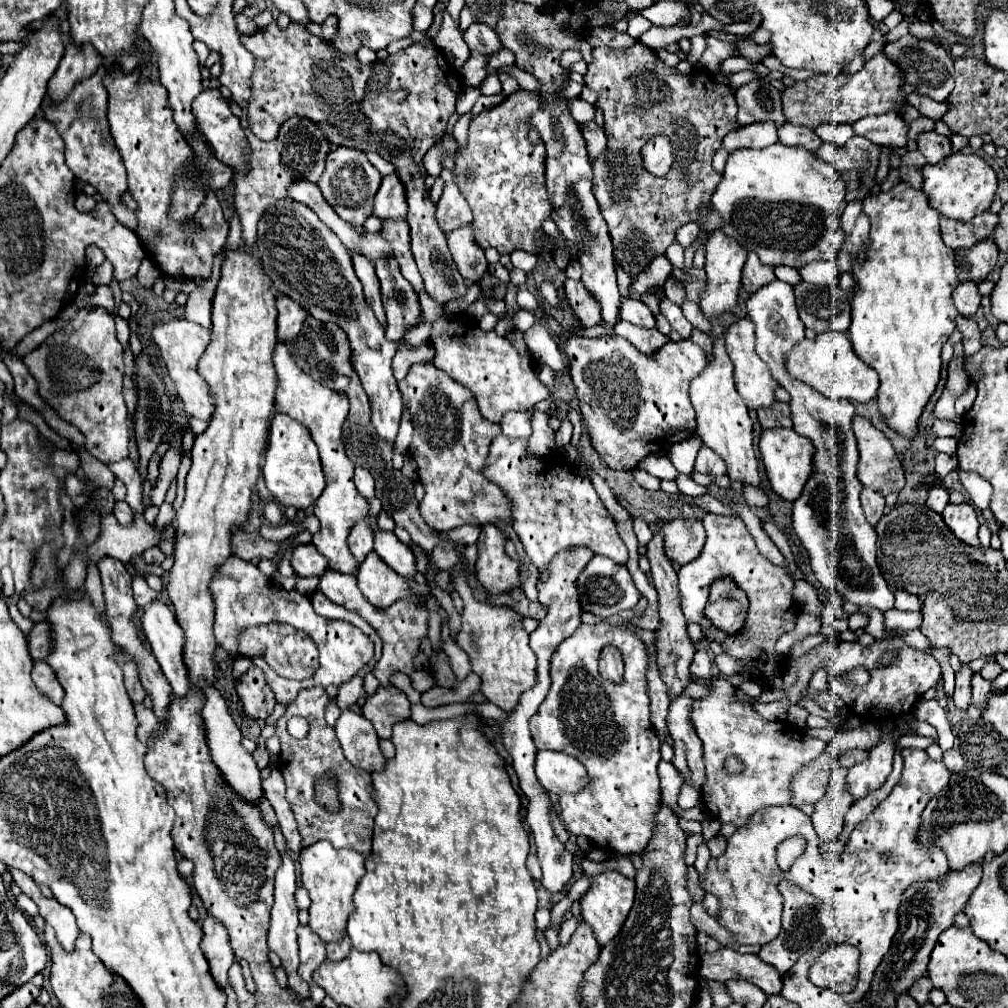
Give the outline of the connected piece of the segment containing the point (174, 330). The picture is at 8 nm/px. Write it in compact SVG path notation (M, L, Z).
M176 319L176 321L164 323L164 325L156 325L152 329L152 339L160 347L160 353L168 365L168 375L174 381L174 387L176 387L182 403L184 403L184 409L192 417L208 421L212 411L214 411L214 405L212 405L212 399L208 395L208 385L198 375L196 365L198 365L198 359L204 353L206 345L210 343L210 331L198 323L192 323L186 319Z

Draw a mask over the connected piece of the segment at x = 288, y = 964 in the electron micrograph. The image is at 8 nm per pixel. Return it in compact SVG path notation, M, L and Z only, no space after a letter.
M286 853L282 857L282 865L276 871L276 889L274 889L274 907L270 913L270 929L268 929L268 947L272 951L278 953L278 957L282 959L282 967L288 975L288 987L292 987L298 995L308 997L308 985L306 981L302 981L296 973L298 969L298 935L296 935L296 927L298 923L298 907L294 901L294 891L296 891L296 867L294 867L294 859Z

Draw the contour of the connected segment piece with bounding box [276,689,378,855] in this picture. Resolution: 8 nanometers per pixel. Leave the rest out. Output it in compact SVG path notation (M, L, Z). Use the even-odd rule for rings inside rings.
M304 689L298 695L298 701L286 709L286 713L278 719L276 723L276 737L282 743L282 753L278 759L278 769L282 771L286 779L286 801L290 803L298 831L302 837L302 847L312 845L314 841L326 839L330 841L336 849L342 847L352 847L360 849L362 855L370 853L372 847L372 831L374 831L374 817L376 817L376 801L374 801L374 789L372 789L372 777L368 773L362 773L360 769L354 769L340 747L340 741L334 733L334 727L326 723L324 719L324 709L330 703L330 697L326 695L324 689ZM300 715L306 717L310 723L310 733L306 739L294 739L286 731L286 723L290 717ZM332 777L336 779L336 791L340 799L340 811L330 813L326 807L318 805L314 799L314 785L324 779Z

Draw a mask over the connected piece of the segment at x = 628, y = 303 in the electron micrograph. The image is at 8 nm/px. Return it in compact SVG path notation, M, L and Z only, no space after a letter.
M624 299L620 303L620 319L630 321L640 327L654 327L656 325L652 311L642 301L636 301L636 299Z

